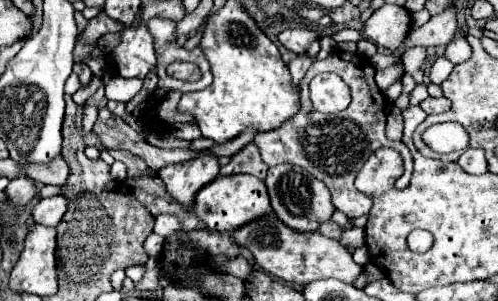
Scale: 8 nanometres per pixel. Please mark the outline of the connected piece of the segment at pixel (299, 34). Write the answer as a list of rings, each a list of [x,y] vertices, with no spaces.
[[[287,28],[279,32],[279,42],[293,54],[305,54],[315,38],[317,34],[307,28]]]

